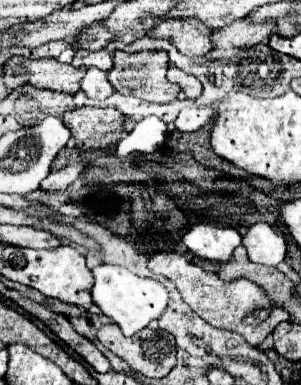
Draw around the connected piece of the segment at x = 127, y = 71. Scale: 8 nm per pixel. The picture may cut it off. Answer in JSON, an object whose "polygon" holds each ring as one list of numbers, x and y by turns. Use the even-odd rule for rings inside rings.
{"polygon":[[117,50,113,54,113,68,107,72,107,76,119,94,135,96,147,102,171,102,177,98,179,86,167,80,165,76,167,68,169,68,169,54,165,50,141,50,135,54]]}

